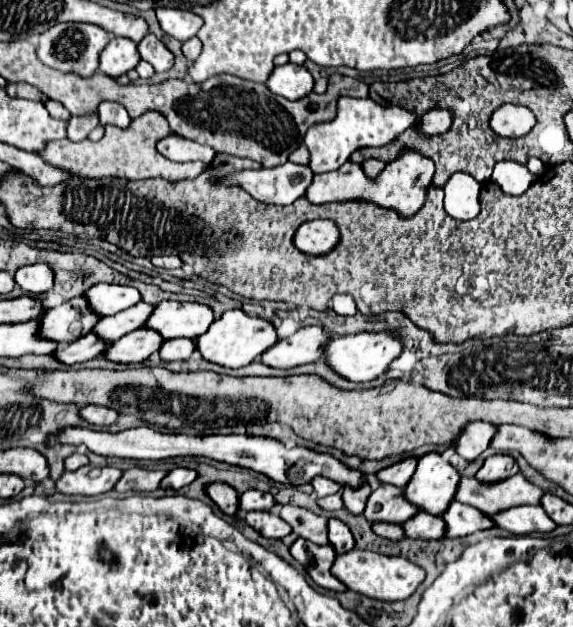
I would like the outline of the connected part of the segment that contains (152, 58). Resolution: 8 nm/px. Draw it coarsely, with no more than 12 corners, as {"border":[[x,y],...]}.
{"border":[[152,33],[140,43],[138,51],[158,73],[174,63],[174,55]]}

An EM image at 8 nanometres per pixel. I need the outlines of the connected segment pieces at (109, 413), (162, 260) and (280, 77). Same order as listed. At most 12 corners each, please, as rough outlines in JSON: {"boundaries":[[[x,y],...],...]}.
{"boundaries":[[[88,405],[82,417],[90,425],[114,425],[118,413],[108,407]],[[153,255],[156,267],[168,270],[182,267],[178,255]],[[294,63],[276,67],[268,89],[302,99],[314,89],[312,75]]]}

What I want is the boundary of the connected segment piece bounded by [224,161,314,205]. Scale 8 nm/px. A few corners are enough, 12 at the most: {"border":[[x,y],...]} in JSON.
{"border":[[306,165],[240,171],[224,179],[254,199],[290,205],[312,183]]}

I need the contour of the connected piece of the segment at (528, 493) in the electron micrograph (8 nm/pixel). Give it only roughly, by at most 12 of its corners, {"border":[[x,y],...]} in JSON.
{"border":[[522,473],[496,483],[460,477],[454,499],[486,515],[540,505]]}

